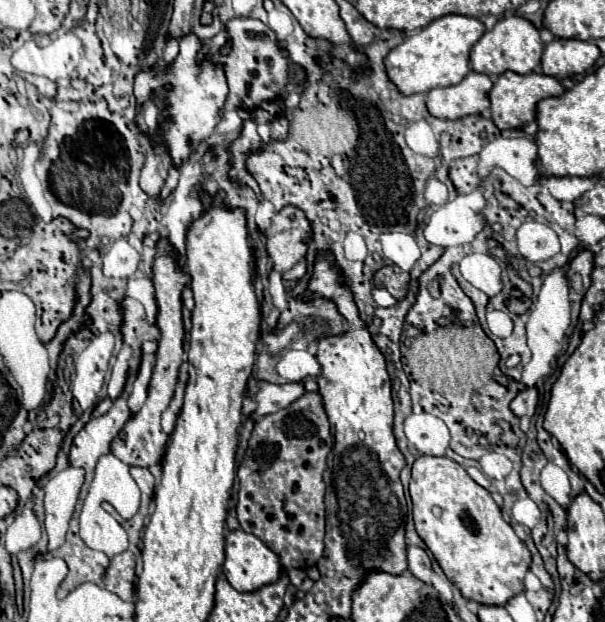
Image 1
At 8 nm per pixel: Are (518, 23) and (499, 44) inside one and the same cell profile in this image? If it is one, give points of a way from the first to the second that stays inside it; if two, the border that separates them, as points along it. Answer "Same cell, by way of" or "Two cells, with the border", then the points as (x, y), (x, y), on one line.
Same cell, by way of (498, 29)

